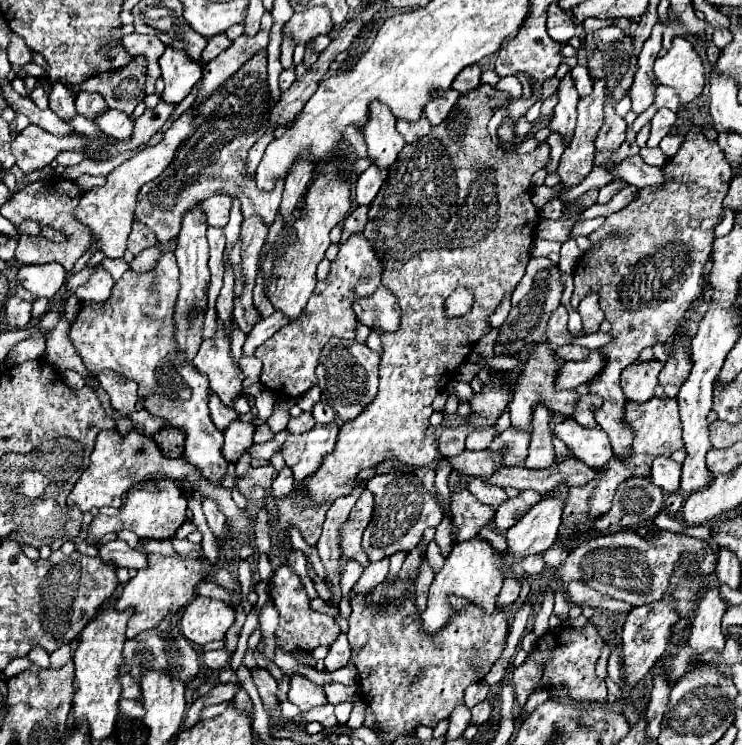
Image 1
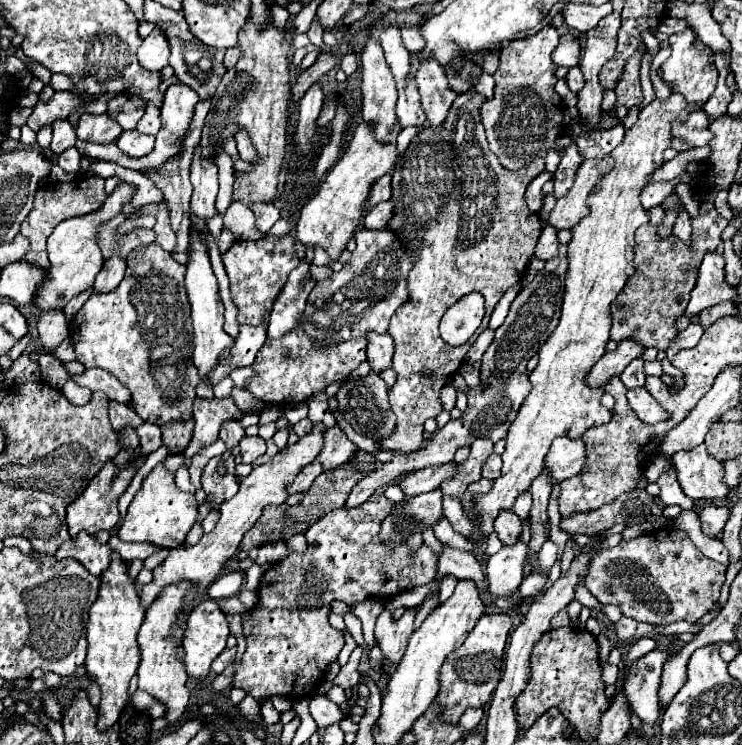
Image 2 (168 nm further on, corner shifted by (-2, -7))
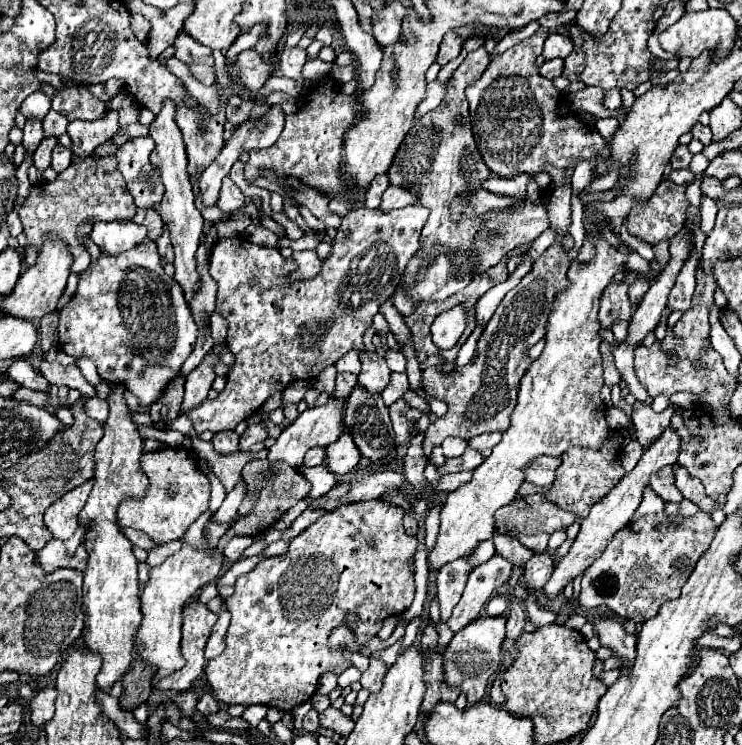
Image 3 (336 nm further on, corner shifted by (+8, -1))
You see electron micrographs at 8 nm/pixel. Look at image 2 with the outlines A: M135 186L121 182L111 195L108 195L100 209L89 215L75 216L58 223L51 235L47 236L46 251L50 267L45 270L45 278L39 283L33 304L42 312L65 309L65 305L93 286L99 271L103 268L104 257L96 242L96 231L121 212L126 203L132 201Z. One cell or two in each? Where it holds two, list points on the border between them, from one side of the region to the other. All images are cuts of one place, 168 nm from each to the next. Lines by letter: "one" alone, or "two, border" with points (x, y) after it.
A: one

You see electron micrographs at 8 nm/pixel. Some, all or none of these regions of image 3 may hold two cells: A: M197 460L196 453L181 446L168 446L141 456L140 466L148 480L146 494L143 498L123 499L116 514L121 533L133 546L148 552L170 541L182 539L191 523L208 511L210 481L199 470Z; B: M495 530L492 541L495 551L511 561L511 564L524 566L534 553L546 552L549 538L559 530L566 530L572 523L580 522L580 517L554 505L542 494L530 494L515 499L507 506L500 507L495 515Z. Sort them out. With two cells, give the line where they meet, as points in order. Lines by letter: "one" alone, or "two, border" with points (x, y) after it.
A: two, border (120, 528), (136, 528), (148, 534), (159, 545)
B: two, border (496, 530), (499, 529), (503, 532), (511, 533), (524, 546), (527, 546), (534, 552)

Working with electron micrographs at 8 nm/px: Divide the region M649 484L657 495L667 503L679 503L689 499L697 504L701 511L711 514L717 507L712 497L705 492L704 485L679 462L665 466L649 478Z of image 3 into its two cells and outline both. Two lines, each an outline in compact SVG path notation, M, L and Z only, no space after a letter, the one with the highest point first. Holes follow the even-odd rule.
M679 462L672 465L674 473L674 485L683 494L684 499L689 499L697 504L701 511L711 514L717 507L712 497L705 492L704 485L693 474L689 474L688 469Z
M665 466L656 471L649 478L649 484L657 495L660 495L667 503L679 503L683 494L674 485L674 473L672 466Z

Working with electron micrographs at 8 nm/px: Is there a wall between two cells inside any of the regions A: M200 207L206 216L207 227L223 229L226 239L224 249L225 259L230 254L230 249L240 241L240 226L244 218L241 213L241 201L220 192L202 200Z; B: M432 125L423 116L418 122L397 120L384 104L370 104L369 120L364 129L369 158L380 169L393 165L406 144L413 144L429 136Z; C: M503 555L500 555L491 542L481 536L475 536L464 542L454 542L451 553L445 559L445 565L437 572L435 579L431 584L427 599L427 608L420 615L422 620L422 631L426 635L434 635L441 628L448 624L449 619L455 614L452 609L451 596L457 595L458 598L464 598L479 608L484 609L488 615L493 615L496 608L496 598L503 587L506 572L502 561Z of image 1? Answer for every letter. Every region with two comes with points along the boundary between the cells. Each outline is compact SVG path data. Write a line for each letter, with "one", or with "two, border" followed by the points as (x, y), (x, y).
A: two, border (232, 197), (228, 220), (221, 228)
B: two, border (398, 120), (395, 123), (395, 129), (406, 143)
C: one

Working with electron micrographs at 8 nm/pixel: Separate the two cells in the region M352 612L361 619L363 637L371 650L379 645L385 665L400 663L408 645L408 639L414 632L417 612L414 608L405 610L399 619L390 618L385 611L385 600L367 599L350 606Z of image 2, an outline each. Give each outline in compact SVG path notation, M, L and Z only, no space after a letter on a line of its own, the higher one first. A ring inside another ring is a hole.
M367 599L361 603L355 603L350 606L352 612L361 619L363 637L371 650L377 645L377 638L375 637L375 625L377 617L385 612L385 600Z
M414 608L405 610L399 619L390 618L391 614L387 611L377 617L375 625L375 637L383 653L385 665L397 665L400 663L408 645L408 639L414 632L414 621L417 612Z

